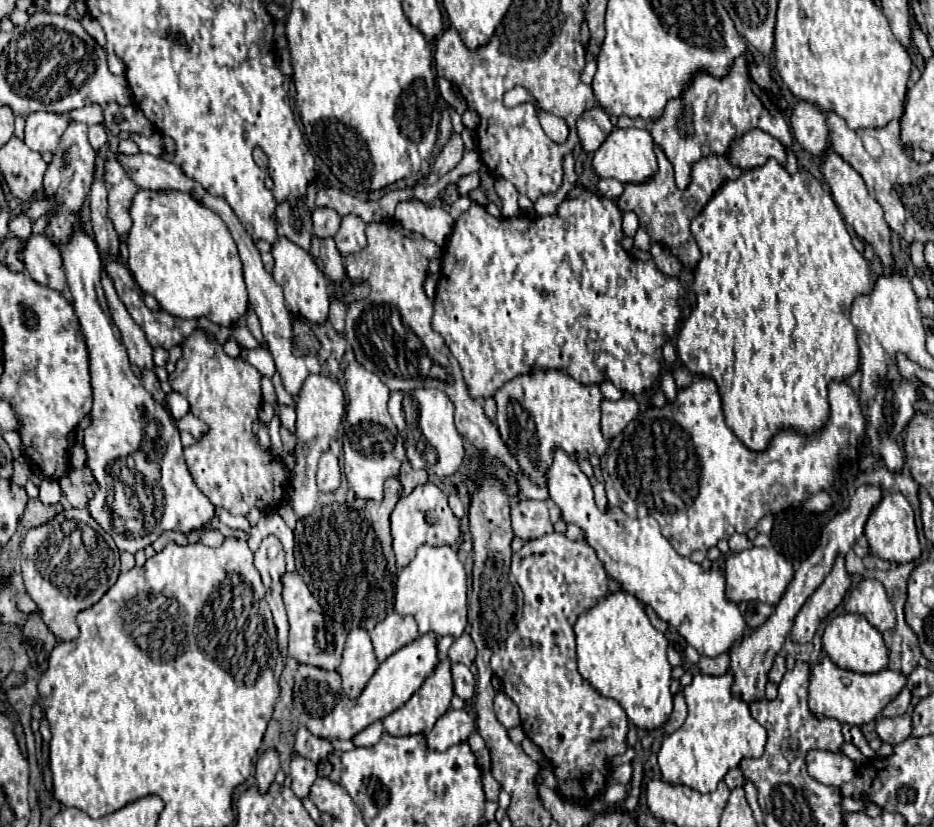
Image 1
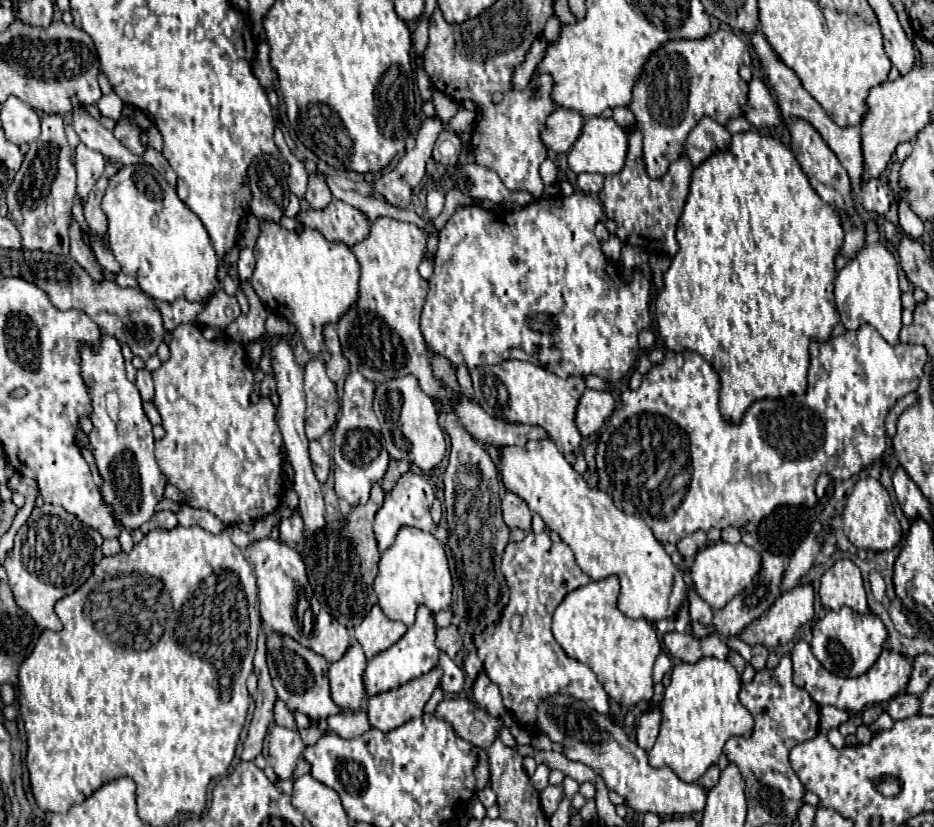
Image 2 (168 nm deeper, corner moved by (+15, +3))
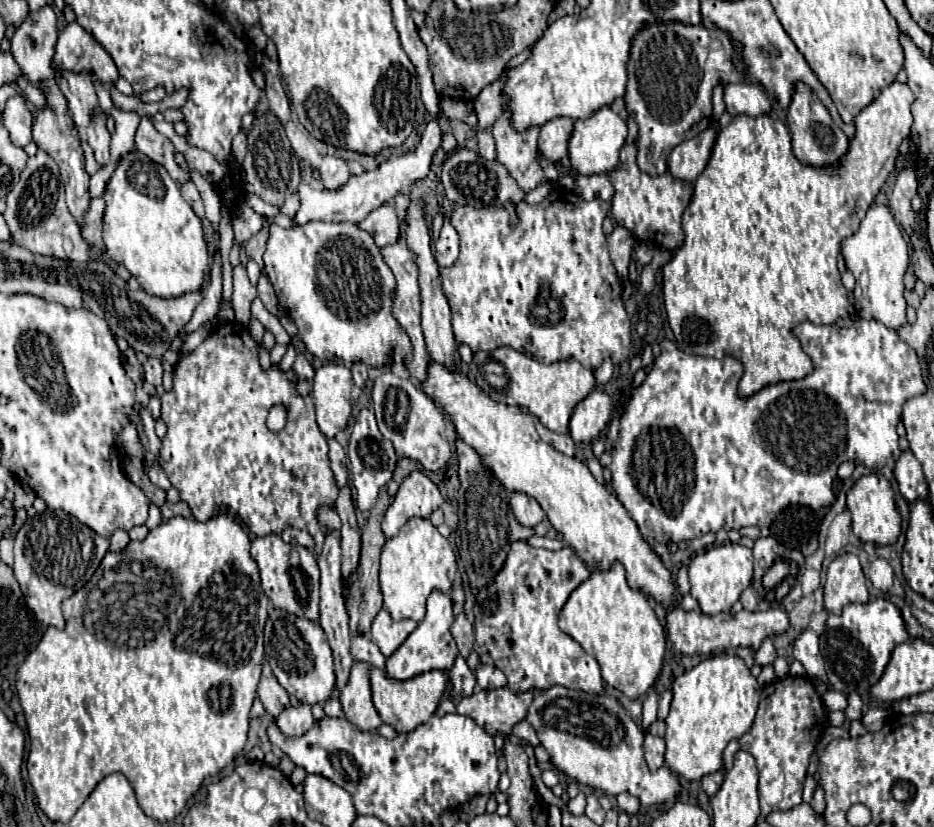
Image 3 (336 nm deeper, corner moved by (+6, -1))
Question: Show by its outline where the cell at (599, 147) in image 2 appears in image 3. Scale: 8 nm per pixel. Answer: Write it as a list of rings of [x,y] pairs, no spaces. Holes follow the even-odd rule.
[[[603,106],[595,110],[585,120],[575,120],[573,132],[569,138],[569,158],[575,172],[581,172],[585,176],[589,174],[609,174],[613,168],[617,168],[619,150],[623,148],[627,138],[627,124],[615,114],[609,106]]]

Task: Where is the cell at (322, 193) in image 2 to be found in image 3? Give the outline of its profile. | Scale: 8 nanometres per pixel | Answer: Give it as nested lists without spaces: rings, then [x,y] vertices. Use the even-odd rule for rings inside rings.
[[[327,156],[321,162],[321,180],[325,188],[339,188],[351,176],[349,164],[343,158]]]

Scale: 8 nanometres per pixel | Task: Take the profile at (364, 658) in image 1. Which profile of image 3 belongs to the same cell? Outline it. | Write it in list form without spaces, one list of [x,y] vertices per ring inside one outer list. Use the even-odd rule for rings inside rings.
[[[357,662],[351,668],[349,684],[339,692],[339,700],[343,704],[343,712],[347,720],[361,732],[377,732],[383,724],[379,712],[371,700],[371,684],[367,676],[369,664]]]

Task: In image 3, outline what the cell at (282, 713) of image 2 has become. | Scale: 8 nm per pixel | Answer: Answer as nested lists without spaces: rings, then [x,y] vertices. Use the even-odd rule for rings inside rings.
[[[263,660],[261,666],[263,666],[263,672],[261,672],[261,680],[257,686],[257,696],[259,696],[261,704],[265,706],[265,710],[271,716],[277,716],[277,712],[281,712],[281,708],[285,708],[285,704],[289,704],[289,694],[285,692],[285,688],[281,688],[277,678],[273,676],[267,660]]]

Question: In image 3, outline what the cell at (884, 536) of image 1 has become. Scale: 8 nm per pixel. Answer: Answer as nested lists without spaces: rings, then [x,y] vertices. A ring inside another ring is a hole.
[[[871,472],[869,476],[861,476],[847,492],[847,510],[851,512],[853,518],[853,534],[861,542],[873,542],[873,544],[897,542],[901,534],[901,516],[895,506],[893,488],[885,476],[877,476],[877,472]]]

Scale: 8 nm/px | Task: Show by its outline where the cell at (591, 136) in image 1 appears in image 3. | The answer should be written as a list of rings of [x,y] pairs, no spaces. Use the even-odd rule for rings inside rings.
[[[563,116],[553,118],[547,124],[543,124],[541,132],[539,132],[539,152],[541,152],[541,156],[551,160],[551,162],[559,162],[561,158],[565,158],[571,130],[573,130],[573,120],[563,118]]]

